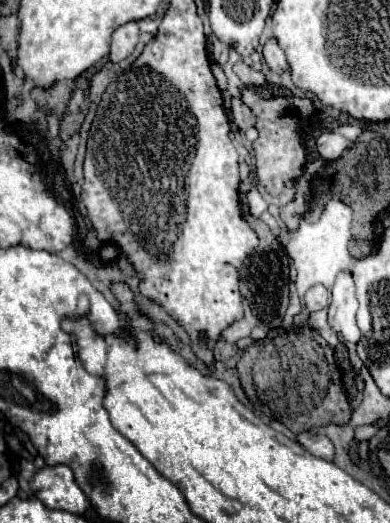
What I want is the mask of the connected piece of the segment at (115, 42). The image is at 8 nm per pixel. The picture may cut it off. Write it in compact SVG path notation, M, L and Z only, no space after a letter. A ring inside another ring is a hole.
M128 22L124 26L120 26L114 34L112 34L112 46L110 46L110 62L120 62L126 56L132 54L132 50L136 48L140 38L140 28L138 22Z

